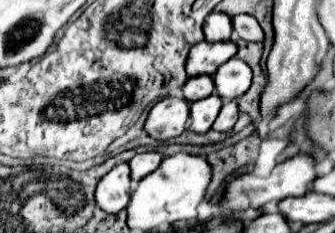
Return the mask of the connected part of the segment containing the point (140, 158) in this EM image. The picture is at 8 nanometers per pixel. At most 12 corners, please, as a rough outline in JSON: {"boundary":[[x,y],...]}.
{"boundary":[[156,151],[134,155],[130,161],[132,181],[152,173],[162,153]]}

